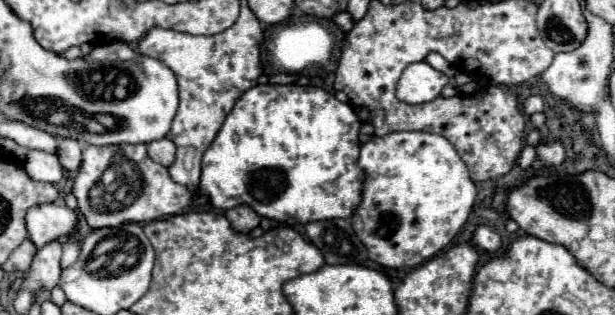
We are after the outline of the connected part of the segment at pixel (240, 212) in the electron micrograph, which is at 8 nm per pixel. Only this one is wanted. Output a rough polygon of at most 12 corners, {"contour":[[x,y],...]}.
{"contour":[[248,206],[228,210],[232,228],[248,234],[260,224],[260,216]]}

